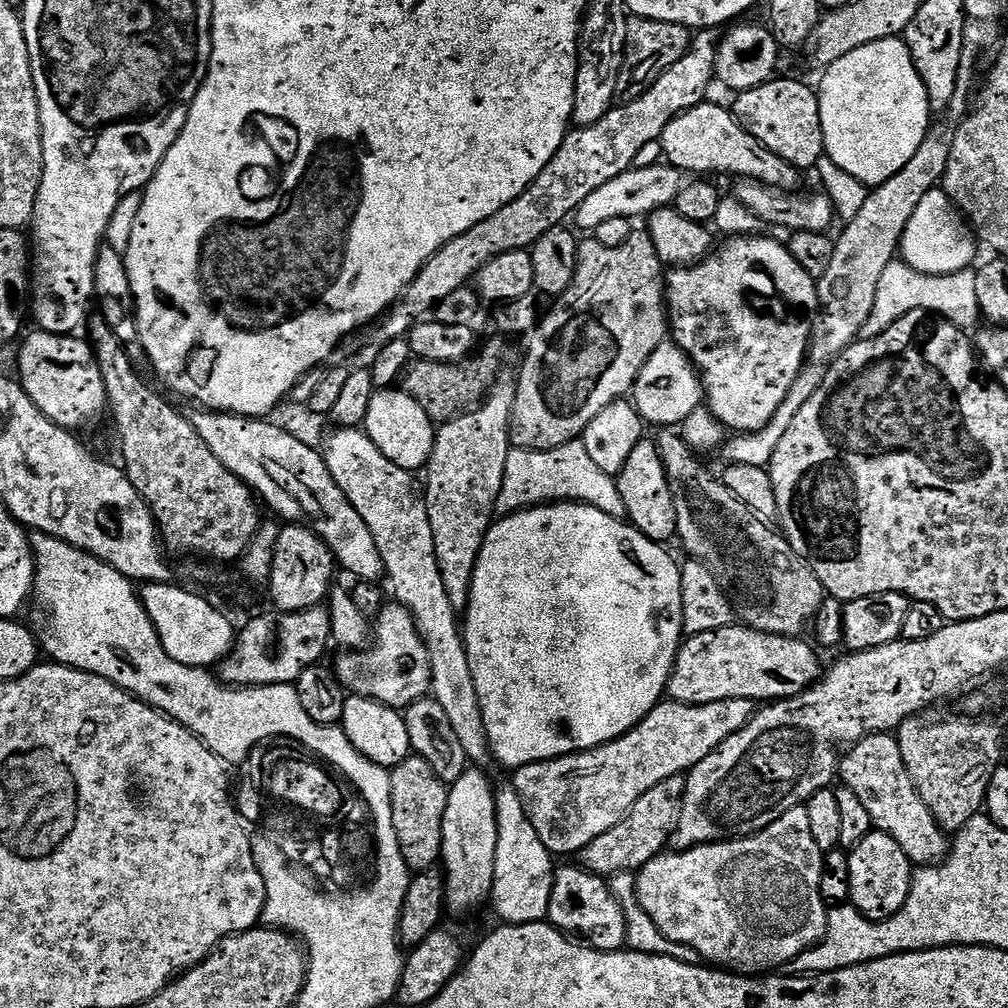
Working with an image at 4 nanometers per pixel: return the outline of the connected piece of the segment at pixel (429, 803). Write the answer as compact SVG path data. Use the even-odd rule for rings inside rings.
M415 754L406 757L397 768L391 769L392 781L390 782L390 802L392 803L392 817L394 818L394 834L398 834L398 850L402 850L402 858L406 862L409 873L433 871L441 863L440 851L442 850L442 818L446 814L446 802L448 801L449 785L442 782L442 778L438 778L438 774L434 774L434 770L430 770L430 762L426 762L422 757Z

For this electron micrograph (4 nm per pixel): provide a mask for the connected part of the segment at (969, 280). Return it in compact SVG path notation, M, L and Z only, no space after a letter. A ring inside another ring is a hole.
M903 259L893 260L890 266L886 266L886 270L882 270L882 278L878 281L878 294L874 294L874 306L870 310L870 316L866 318L866 324L860 330L859 339L869 340L882 334L891 324L898 322L898 318L919 308L924 312L942 316L959 328L975 329L982 320L978 306L976 272L967 270L935 276L914 270L904 263Z

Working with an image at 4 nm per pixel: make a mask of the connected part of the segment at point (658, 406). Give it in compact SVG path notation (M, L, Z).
M665 342L646 358L646 366L638 374L636 384L632 387L630 399L635 404L638 414L649 425L679 426L683 424L694 410L701 407L704 400L704 386L700 383L700 374L695 364L678 345Z

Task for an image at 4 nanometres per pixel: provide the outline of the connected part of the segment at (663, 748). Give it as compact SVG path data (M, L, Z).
M730 698L722 702L709 704L678 704L675 702L661 702L656 705L644 721L634 726L625 736L611 740L597 748L585 752L572 752L568 756L559 756L553 760L543 760L527 764L515 769L511 787L516 789L518 798L522 798L522 806L526 810L526 818L530 818L530 826L538 830L538 838L557 857L579 854L598 834L606 834L638 802L646 790L658 786L671 776L687 773L706 754L710 754L726 738L730 738L742 726L746 726L754 715L754 704L751 700Z

